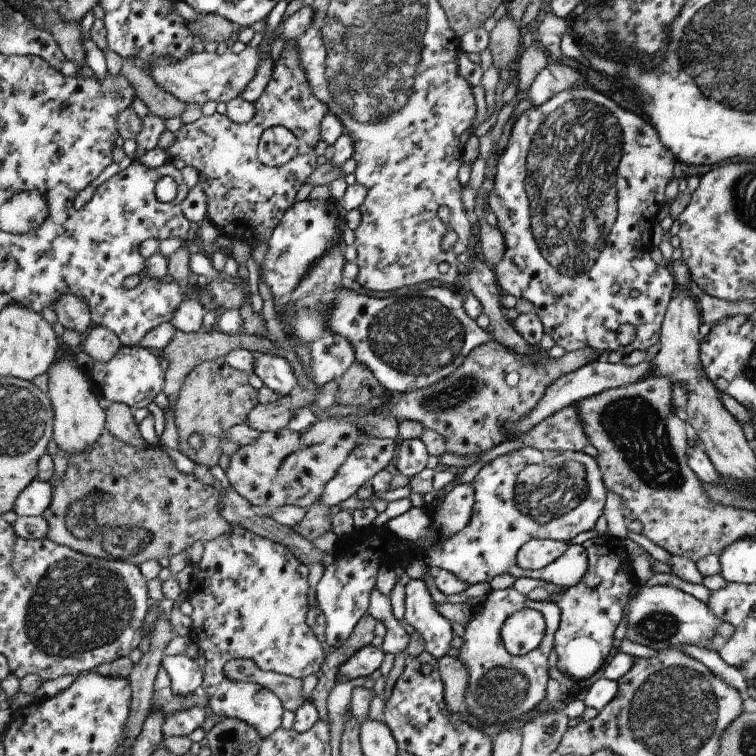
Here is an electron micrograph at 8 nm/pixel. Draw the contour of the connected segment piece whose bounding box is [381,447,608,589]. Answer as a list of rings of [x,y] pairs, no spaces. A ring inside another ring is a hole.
[[[527,447],[489,461],[471,483],[476,488],[476,501],[470,523],[452,537],[443,539],[435,548],[435,539],[429,533],[431,520],[425,509],[413,507],[405,514],[387,520],[382,530],[416,543],[431,572],[443,569],[470,585],[489,582],[501,574],[544,580],[565,589],[583,580],[589,561],[588,553],[581,549],[538,571],[521,567],[518,554],[520,548],[533,539],[569,541],[597,526],[603,516],[608,491],[597,458],[583,451],[540,451]]]

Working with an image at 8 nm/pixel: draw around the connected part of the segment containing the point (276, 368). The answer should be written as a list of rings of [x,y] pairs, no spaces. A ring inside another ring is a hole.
[[[253,351],[255,374],[261,377],[264,384],[275,389],[282,396],[297,389],[297,376],[283,355]]]

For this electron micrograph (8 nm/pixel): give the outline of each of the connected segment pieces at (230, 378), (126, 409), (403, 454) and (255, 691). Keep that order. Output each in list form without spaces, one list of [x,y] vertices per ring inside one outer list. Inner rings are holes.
[[[226,357],[205,361],[191,372],[183,382],[174,408],[179,449],[183,455],[209,469],[219,464],[223,454],[222,434],[235,425],[249,424],[249,414],[259,404],[259,392],[251,384],[251,377],[250,372],[231,366]],[[196,435],[204,437],[204,443],[198,449],[194,449],[190,443],[190,438]]]
[[[111,401],[106,410],[106,430],[119,440],[137,448],[149,447],[141,436],[137,420],[131,412],[133,408],[125,403]]]
[[[420,438],[404,440],[399,444],[396,472],[411,479],[427,468],[429,456],[429,451]]]
[[[232,525],[232,533],[222,537],[216,538],[212,541],[207,541],[203,544],[204,551],[200,561],[193,566],[192,579],[189,587],[187,588],[187,600],[193,606],[193,613],[191,614],[192,625],[190,637],[195,640],[198,648],[201,648],[206,658],[206,667],[204,668],[204,681],[201,686],[203,692],[209,695],[209,711],[217,714],[221,718],[238,718],[252,724],[262,734],[263,737],[269,736],[274,733],[279,727],[282,726],[282,718],[285,714],[286,708],[282,700],[267,686],[261,686],[259,683],[251,683],[245,681],[235,681],[231,679],[226,673],[226,665],[233,659],[251,659],[253,666],[259,668],[262,672],[278,672],[284,675],[289,675],[298,679],[309,676],[310,672],[317,675],[322,669],[323,661],[326,657],[326,651],[323,644],[317,640],[317,636],[313,634],[311,626],[307,624],[307,614],[309,614],[309,600],[307,600],[307,592],[309,592],[309,568],[304,562],[301,562],[290,547],[285,546],[283,543],[277,542],[275,539],[265,538],[263,535],[255,534],[252,530],[244,526]]]

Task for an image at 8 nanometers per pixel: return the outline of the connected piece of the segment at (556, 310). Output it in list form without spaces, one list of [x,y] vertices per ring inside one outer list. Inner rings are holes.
[[[588,86],[575,87],[573,90],[562,90],[551,100],[536,107],[529,107],[521,116],[516,119],[506,147],[499,155],[496,167],[496,181],[494,188],[486,197],[489,210],[498,219],[497,226],[504,234],[508,250],[503,260],[496,267],[498,283],[505,294],[511,294],[517,298],[525,298],[535,305],[535,312],[542,318],[546,334],[555,339],[557,345],[567,351],[592,348],[604,359],[611,352],[619,352],[625,356],[632,350],[647,350],[661,338],[662,318],[671,302],[673,292],[673,277],[666,264],[653,264],[649,258],[651,252],[651,230],[657,222],[657,212],[664,205],[663,188],[673,176],[673,156],[671,151],[659,144],[655,130],[645,120],[635,116],[633,111],[624,110],[607,98]],[[621,324],[631,324],[635,327],[635,339],[625,345],[619,346],[617,342],[617,330]]]

